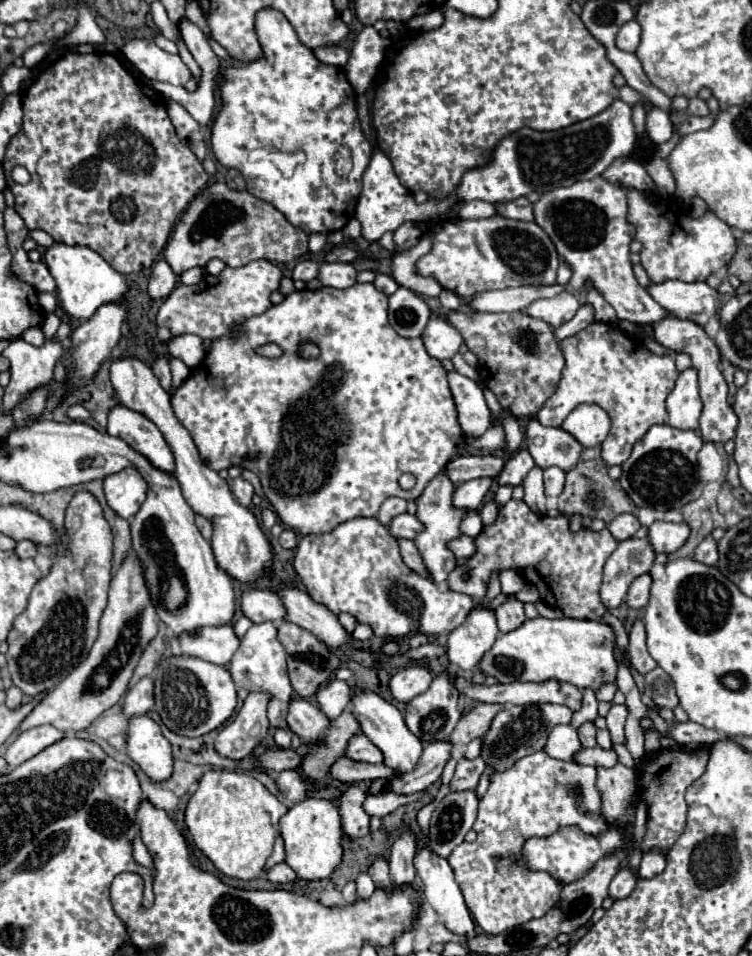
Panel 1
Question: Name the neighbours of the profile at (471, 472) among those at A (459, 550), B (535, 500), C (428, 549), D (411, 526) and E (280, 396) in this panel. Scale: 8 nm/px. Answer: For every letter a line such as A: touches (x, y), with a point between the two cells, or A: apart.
A: apart
B: apart
C: touches (449, 478)
D: apart
E: touches (448, 462)

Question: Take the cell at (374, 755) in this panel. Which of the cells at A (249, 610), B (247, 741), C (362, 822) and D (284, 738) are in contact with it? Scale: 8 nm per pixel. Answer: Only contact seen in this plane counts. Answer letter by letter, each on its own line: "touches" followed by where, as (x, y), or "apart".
A: apart
B: apart
C: apart
D: apart

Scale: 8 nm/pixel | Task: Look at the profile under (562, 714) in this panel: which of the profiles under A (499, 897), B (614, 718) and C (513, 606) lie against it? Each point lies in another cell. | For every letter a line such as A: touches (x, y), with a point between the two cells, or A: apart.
A: touches (517, 760)
B: apart
C: apart

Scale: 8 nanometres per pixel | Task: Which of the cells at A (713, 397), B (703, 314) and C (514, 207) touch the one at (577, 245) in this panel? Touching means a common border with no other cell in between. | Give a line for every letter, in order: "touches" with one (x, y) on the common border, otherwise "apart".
A: touches (660, 320)
B: touches (656, 301)
C: touches (533, 212)

